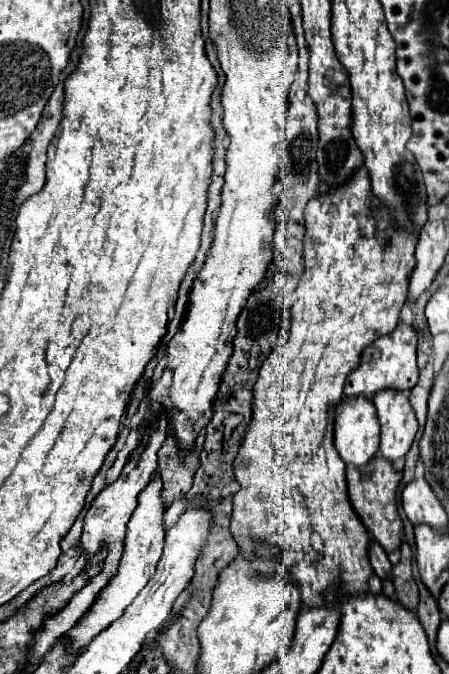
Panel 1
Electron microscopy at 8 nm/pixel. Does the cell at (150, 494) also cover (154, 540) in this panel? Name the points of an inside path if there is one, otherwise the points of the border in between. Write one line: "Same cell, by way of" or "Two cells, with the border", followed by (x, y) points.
Same cell, by way of (153, 518)

